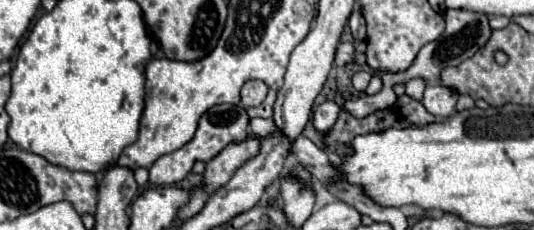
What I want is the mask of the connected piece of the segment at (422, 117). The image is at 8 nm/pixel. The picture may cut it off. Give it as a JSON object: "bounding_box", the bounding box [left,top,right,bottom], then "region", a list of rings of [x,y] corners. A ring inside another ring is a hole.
{"bounding_box":[398,95,440,127],"region":[[[408,95],[398,97],[398,107],[402,111],[402,117],[408,119],[410,123],[418,125],[418,127],[424,127],[424,123],[438,123],[440,121],[434,115],[430,115],[420,101],[416,101],[416,99],[408,97]]]}

